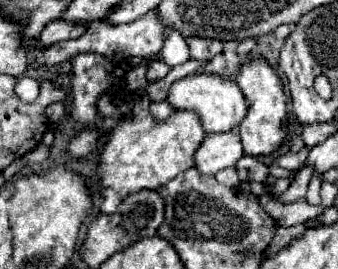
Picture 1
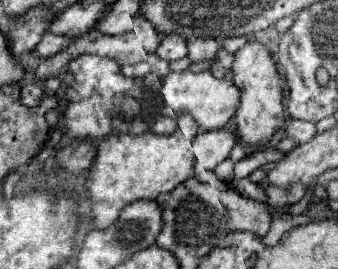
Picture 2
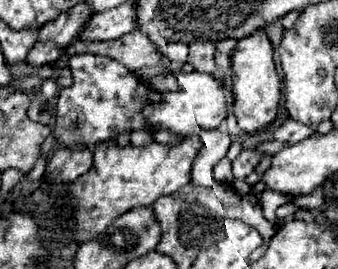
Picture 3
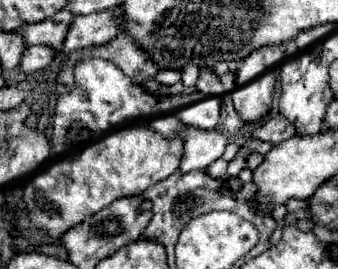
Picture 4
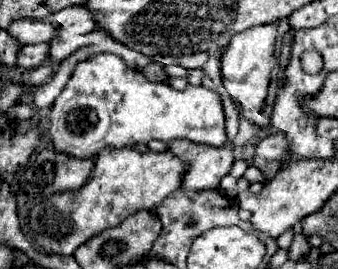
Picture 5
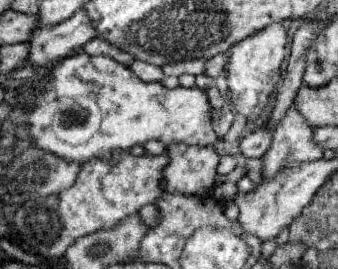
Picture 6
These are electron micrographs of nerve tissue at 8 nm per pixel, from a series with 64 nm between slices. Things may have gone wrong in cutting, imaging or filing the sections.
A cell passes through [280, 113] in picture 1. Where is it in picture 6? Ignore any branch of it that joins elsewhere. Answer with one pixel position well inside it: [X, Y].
[254, 66]

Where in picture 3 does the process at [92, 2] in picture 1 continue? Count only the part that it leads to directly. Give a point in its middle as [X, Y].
[61, 32]

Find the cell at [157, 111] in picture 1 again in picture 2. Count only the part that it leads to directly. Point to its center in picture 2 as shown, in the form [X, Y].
[161, 125]

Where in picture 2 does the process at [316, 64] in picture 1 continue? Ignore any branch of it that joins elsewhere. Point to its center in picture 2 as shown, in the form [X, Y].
[334, 34]

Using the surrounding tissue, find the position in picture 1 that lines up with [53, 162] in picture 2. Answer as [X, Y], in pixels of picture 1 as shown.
[50, 156]

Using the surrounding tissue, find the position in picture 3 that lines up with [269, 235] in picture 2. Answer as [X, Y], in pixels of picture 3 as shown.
[269, 233]

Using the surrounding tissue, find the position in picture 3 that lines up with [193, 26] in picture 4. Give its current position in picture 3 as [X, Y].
[187, 9]

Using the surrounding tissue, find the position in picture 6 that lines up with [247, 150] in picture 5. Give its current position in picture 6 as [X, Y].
[239, 147]

